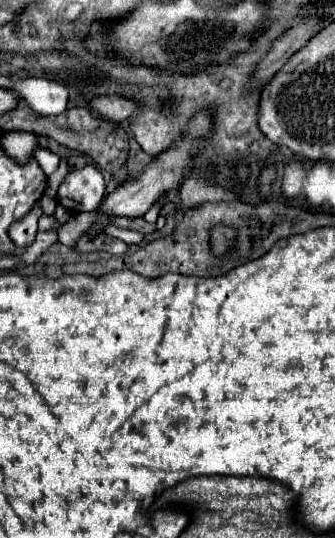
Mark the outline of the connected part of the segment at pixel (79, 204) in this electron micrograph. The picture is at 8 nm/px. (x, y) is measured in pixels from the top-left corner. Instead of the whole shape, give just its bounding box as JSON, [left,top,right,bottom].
[56,166,106,212]

